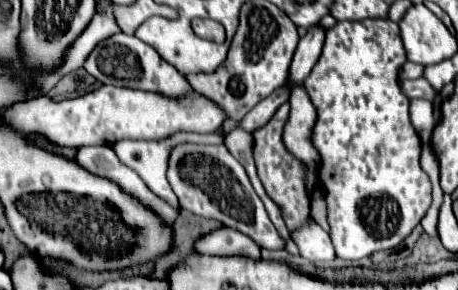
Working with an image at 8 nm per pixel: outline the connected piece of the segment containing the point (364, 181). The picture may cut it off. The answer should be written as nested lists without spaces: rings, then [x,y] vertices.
[[[366,18],[366,20],[360,20],[360,22],[344,20],[344,22],[338,22],[334,28],[326,30],[322,54],[320,54],[316,66],[312,68],[310,76],[304,80],[304,88],[308,92],[308,98],[314,104],[316,114],[318,114],[310,140],[314,144],[314,148],[318,150],[320,158],[322,158],[318,174],[320,174],[320,184],[324,188],[324,200],[326,200],[326,208],[328,208],[330,238],[332,238],[336,256],[344,258],[344,260],[360,260],[364,256],[370,256],[372,252],[396,248],[412,232],[412,228],[416,224],[420,224],[420,220],[426,216],[426,212],[432,204],[432,184],[430,184],[428,174],[420,168],[420,138],[418,138],[414,126],[410,124],[408,98],[404,96],[404,92],[400,90],[400,84],[398,84],[398,72],[400,72],[400,66],[404,62],[406,62],[406,50],[404,50],[404,44],[402,44],[402,38],[400,38],[400,28],[398,28],[396,22],[392,22],[390,18]]]

